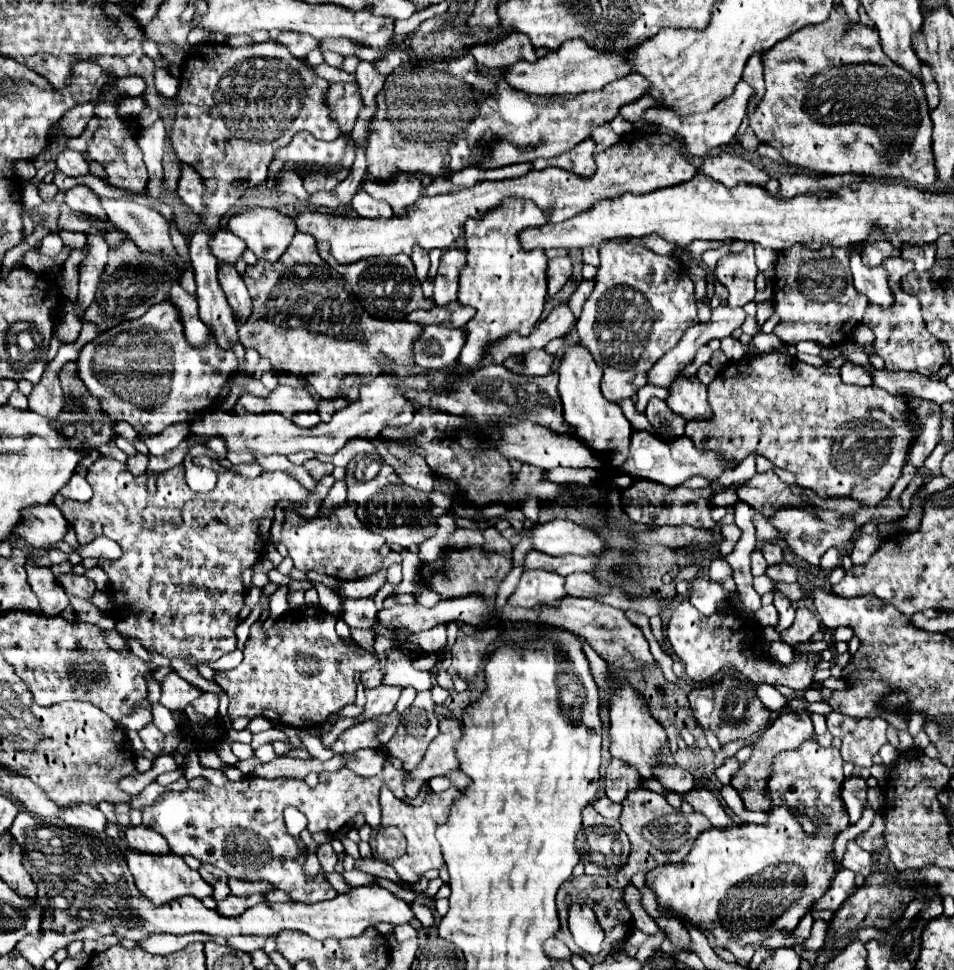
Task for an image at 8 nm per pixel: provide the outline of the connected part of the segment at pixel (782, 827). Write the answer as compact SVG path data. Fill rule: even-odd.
M812 738L802 742L792 752L782 752L772 760L772 774L766 784L770 800L770 822L766 824L738 824L732 828L710 828L694 842L692 852L680 866L660 866L648 872L646 882L658 896L658 904L668 904L672 910L684 914L696 926L706 926L714 932L718 946L726 942L754 944L768 936L774 928L796 928L812 904L830 888L836 874L836 860L832 858L832 844L836 836L850 826L840 790L844 782L842 756L834 746L820 746ZM800 816L816 820L818 832L808 836L802 830Z

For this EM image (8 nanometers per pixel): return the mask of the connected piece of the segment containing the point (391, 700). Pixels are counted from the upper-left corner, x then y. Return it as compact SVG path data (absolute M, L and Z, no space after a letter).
M378 686L366 690L366 706L364 706L364 718L374 718L380 714L390 714L396 708L396 702L400 698L402 688L400 686Z

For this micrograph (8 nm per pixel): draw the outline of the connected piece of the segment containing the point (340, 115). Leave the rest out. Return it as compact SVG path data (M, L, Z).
M330 84L328 102L332 102L332 118L340 122L340 130L350 134L362 108L358 84Z

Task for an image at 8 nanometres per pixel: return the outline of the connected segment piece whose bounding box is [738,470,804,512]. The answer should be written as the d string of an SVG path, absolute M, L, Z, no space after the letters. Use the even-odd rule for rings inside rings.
M768 470L766 474L756 474L746 486L742 486L738 490L738 496L758 512L772 502L792 502L804 496L804 490L796 484L782 482L772 470Z

